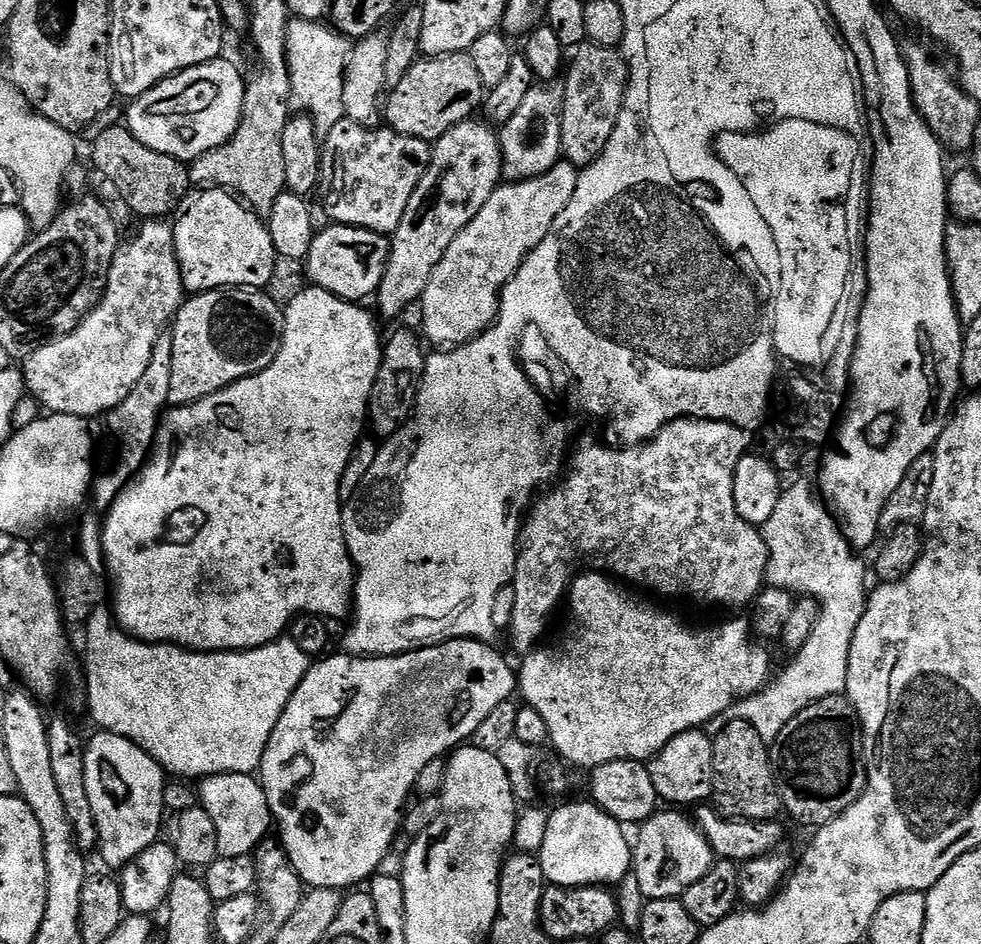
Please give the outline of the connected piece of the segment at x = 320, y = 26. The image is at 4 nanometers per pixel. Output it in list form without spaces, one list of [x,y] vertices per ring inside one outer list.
[[[289,19],[286,34],[287,68],[291,75],[289,107],[311,117],[315,132],[323,140],[338,122],[346,118],[342,99],[345,62],[352,52],[351,39],[319,21]]]

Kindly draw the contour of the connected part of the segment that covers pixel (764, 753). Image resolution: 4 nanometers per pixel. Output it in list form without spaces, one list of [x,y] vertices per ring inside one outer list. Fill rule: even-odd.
[[[730,722],[712,741],[714,770],[712,771],[711,803],[716,811],[732,820],[774,820],[781,815],[782,805],[772,773],[769,745],[758,738],[758,730],[750,722]]]

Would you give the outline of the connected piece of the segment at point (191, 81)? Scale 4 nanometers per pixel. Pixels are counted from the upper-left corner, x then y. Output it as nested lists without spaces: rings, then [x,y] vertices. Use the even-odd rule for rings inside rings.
[[[217,57],[208,63],[202,63],[193,68],[187,68],[168,76],[162,82],[158,82],[146,94],[135,97],[128,108],[128,120],[126,126],[150,150],[158,150],[158,154],[173,156],[175,160],[191,162],[202,154],[222,146],[232,137],[234,130],[238,130],[242,118],[242,106],[245,102],[246,78],[238,70],[237,66],[224,60],[225,57]]]

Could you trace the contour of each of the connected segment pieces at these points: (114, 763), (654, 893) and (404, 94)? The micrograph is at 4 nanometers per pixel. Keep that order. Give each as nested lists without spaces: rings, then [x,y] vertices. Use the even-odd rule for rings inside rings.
[[[103,730],[97,731],[95,733],[97,736],[90,739],[84,745],[84,761],[86,762],[86,795],[90,797],[90,810],[94,810],[94,818],[96,819],[96,829],[100,835],[98,844],[98,853],[109,864],[107,867],[112,870],[123,869],[124,865],[129,864],[132,859],[134,859],[138,854],[148,849],[152,844],[157,843],[159,839],[159,832],[161,835],[164,821],[162,822],[163,816],[166,816],[166,809],[164,806],[164,786],[166,783],[166,773],[164,767],[157,762],[154,758],[150,758],[150,754],[146,754],[146,750],[142,750],[134,742],[130,742],[125,738],[125,736],[119,736],[113,732],[106,732]]]
[[[660,810],[655,816],[651,816],[645,824],[639,825],[637,836],[634,836],[634,847],[632,850],[632,871],[638,878],[638,886],[642,886],[642,894],[648,900],[658,898],[680,898],[683,897],[686,889],[714,863],[712,847],[706,842],[696,826],[696,821],[691,815],[683,816],[680,810]]]
[[[467,52],[429,56],[417,59],[406,78],[398,82],[393,92],[387,93],[382,116],[387,127],[398,134],[435,142],[463,120],[473,119],[475,112],[472,111],[475,108],[477,111],[485,99],[486,90],[482,86],[482,78],[478,78],[478,70]]]

